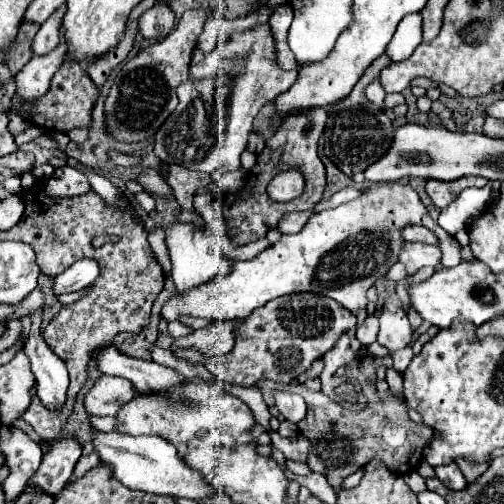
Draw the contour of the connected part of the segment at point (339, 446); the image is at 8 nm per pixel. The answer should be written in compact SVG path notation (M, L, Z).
M363 370L363 374L359 376L363 394L369 400L363 412L345 410L343 406L325 398L325 394L313 392L305 388L303 384L297 384L291 388L293 392L301 394L307 402L307 416L299 422L299 432L305 434L311 444L307 464L313 472L323 474L335 490L341 490L341 480L357 472L359 468L363 468L371 458L381 458L385 466L393 468L399 474L417 470L421 462L421 452L433 438L433 430L429 426L417 424L409 418L401 396L397 396L391 390L385 394L379 394L375 388L375 380L377 376L369 374L369 370Z

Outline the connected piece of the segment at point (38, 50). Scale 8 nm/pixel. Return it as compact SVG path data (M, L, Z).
M61 6L61 10L55 10L53 16L49 16L39 32L33 38L33 54L41 56L47 54L49 50L53 50L59 44L59 28L61 28L61 18L65 16L65 6Z

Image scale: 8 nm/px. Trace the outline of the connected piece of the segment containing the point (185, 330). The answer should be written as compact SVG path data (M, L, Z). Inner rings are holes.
M179 320L169 322L169 334L171 334L173 338L187 336L187 334L191 334L191 332L193 332L193 328L191 328L191 326L187 326L187 324L183 324L183 322L179 322Z

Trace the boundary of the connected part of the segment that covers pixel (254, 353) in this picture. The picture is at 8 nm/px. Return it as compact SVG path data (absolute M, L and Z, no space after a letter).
M313 292L287 294L253 310L251 316L235 324L235 346L223 358L207 358L205 368L227 384L253 386L259 380L273 380L281 384L293 382L303 374L313 360L321 358L333 348L339 334L355 328L357 318L333 298Z

